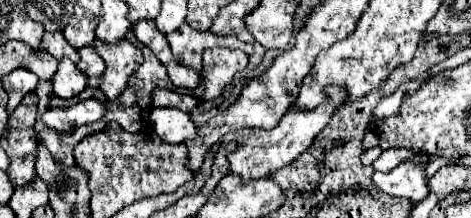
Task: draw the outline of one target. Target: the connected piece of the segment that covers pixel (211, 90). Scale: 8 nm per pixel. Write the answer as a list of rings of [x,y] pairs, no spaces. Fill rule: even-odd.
[[[208,48],[202,61],[202,90],[192,90],[192,95],[199,100],[212,100],[221,96],[233,76],[247,66],[247,54],[237,48]]]

